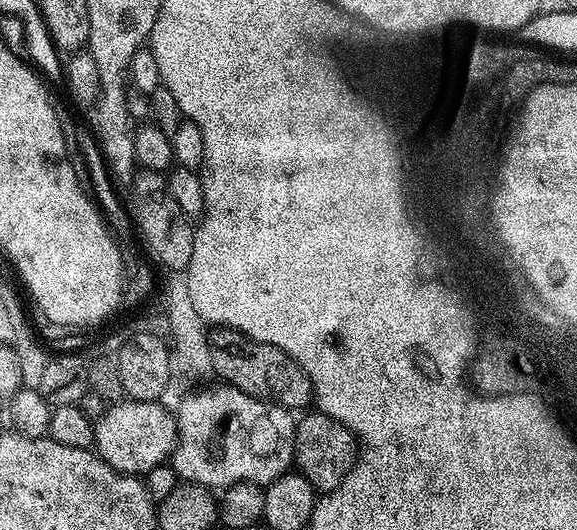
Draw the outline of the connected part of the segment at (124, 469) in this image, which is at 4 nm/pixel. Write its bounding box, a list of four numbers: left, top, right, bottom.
[93,399,178,475]

